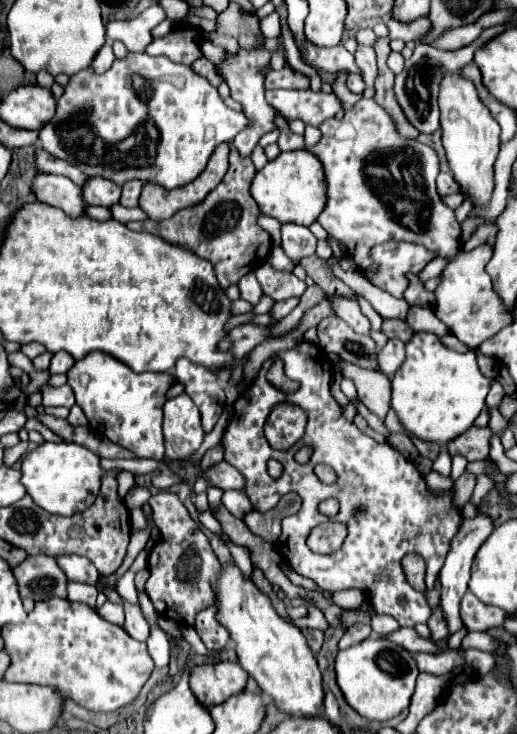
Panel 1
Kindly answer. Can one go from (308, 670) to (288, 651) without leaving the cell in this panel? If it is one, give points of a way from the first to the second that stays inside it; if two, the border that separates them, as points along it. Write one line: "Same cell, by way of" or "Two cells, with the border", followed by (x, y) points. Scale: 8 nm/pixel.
Same cell, by way of (299, 670)

